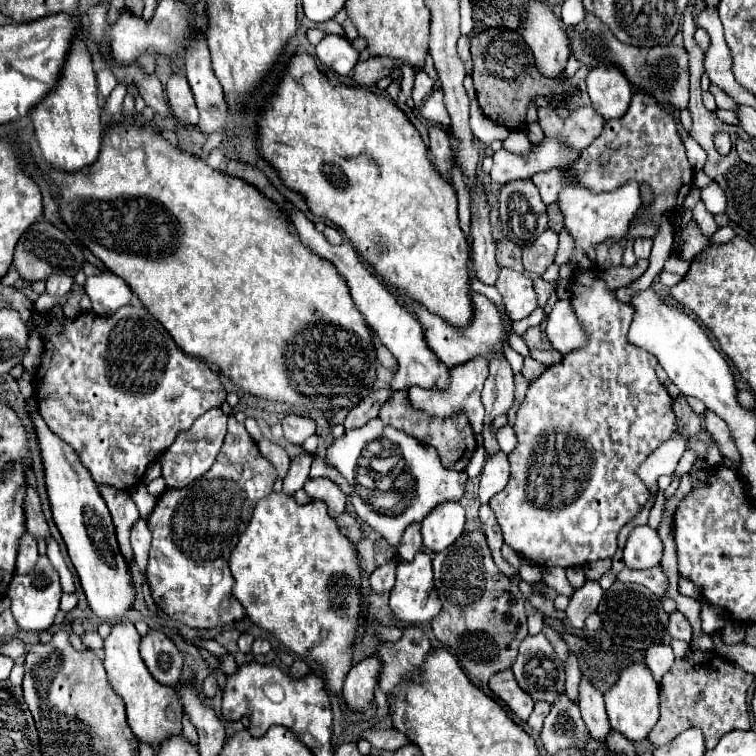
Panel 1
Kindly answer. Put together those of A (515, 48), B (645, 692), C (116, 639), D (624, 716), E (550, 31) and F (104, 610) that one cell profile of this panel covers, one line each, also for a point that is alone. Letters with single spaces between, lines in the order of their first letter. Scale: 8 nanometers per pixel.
A
B D
C
E
F

